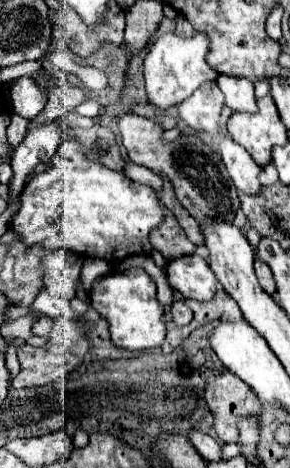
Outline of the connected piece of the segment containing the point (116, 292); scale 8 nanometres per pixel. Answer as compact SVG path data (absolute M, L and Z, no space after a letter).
M130 269L126 273L108 273L92 283L90 305L108 321L110 341L120 349L144 351L164 343L166 325L162 323L164 307L156 299L156 285L144 269Z

